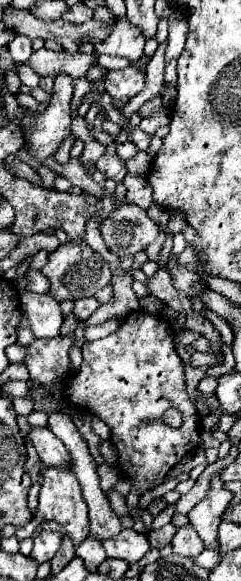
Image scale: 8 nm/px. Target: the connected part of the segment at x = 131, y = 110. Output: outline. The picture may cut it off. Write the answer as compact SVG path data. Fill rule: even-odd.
M166 43L158 45L156 53L148 61L148 65L146 65L148 87L144 91L140 91L138 95L134 95L130 99L130 103L126 105L126 109L122 109L122 115L126 119L130 119L146 101L150 101L154 97L162 97L162 91L164 91L164 51L166 51Z

